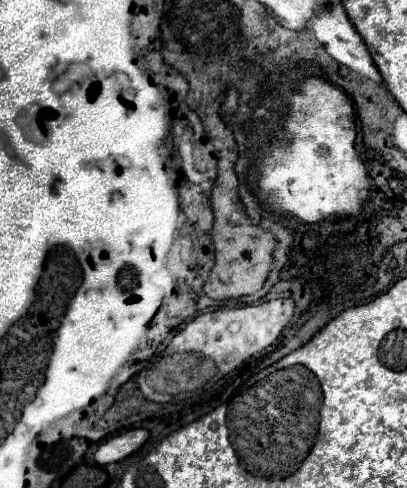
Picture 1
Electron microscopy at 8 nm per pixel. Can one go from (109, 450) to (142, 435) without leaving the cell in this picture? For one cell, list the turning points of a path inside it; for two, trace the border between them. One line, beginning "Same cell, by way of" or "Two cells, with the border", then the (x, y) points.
Same cell, by way of (124, 441)

